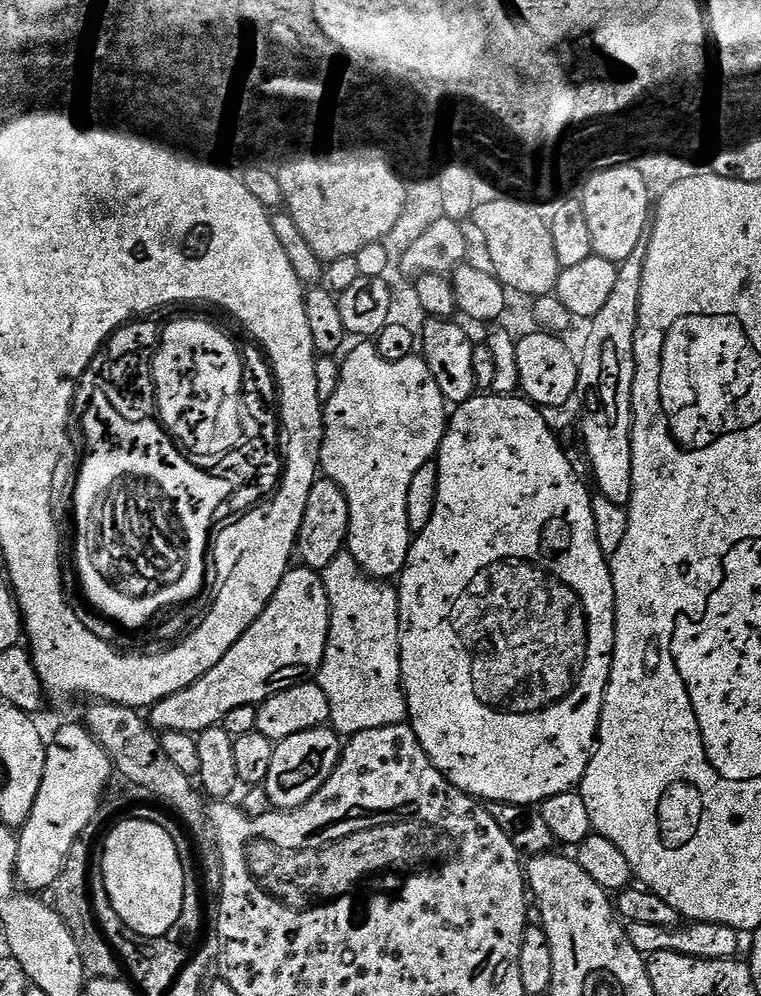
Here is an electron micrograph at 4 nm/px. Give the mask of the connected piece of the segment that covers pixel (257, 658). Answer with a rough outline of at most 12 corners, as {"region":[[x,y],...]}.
{"region":[[289,567],[210,674],[152,705],[198,734],[319,673],[328,595]]}

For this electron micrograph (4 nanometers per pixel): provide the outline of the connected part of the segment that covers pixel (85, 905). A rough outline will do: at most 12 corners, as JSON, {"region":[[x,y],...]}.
{"region":[[90,844],[70,846],[54,885],[85,973],[119,980],[120,958],[96,923]]}

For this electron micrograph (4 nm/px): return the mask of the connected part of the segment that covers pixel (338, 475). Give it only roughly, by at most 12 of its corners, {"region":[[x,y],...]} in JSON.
{"region":[[414,354],[340,364],[320,472],[348,499],[346,548],[396,578],[406,494],[444,441],[446,401]]}

